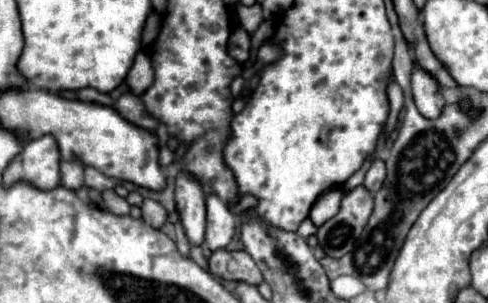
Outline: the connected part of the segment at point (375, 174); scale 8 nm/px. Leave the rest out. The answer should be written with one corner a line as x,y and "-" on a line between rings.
377,158
371,164
371,168
367,170
367,176
365,176
363,186
367,186
367,190
371,190
375,194
383,186
383,182
385,182
385,162

